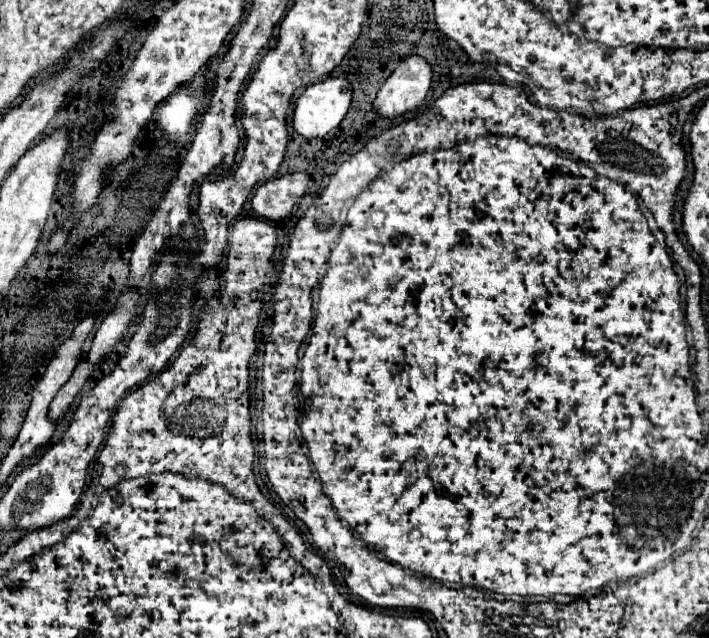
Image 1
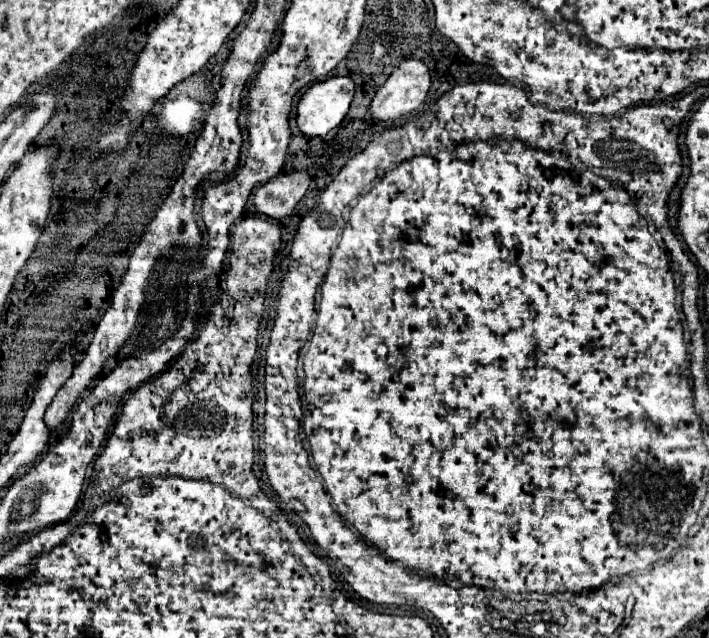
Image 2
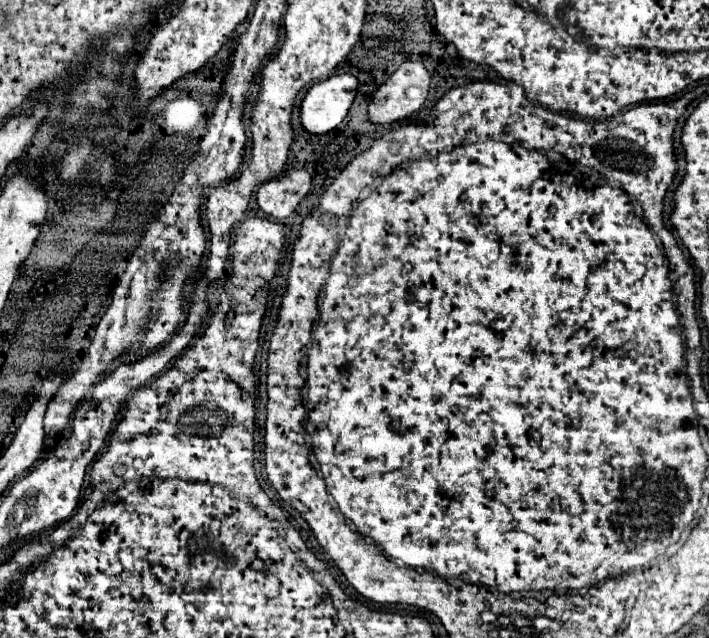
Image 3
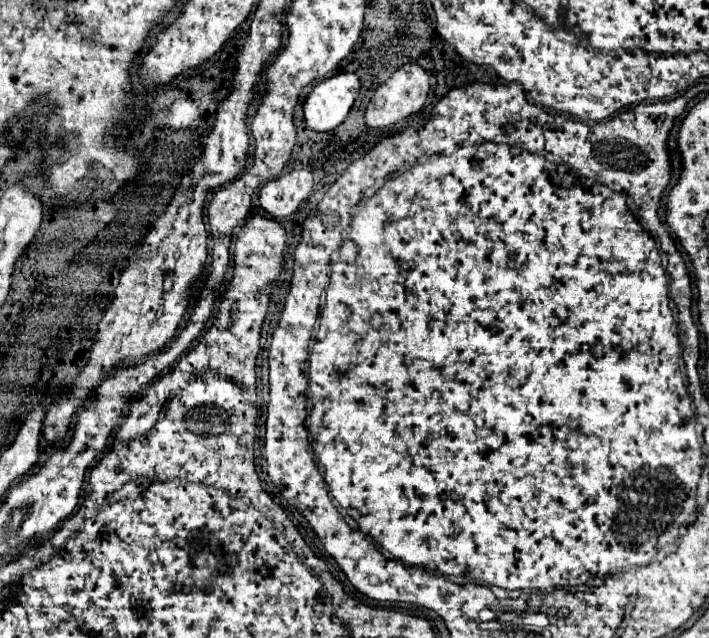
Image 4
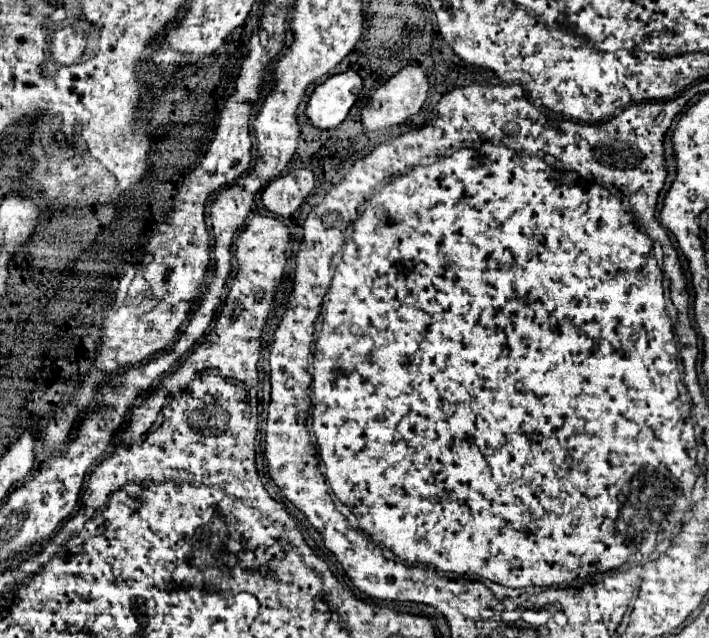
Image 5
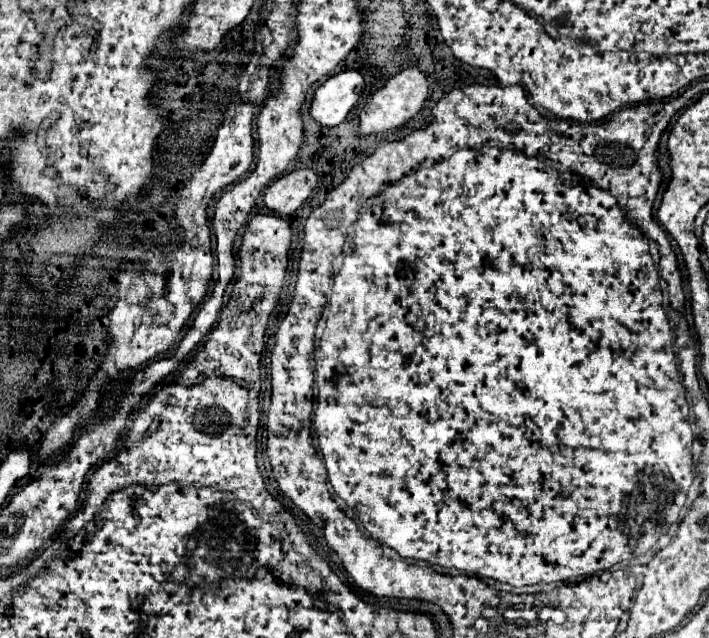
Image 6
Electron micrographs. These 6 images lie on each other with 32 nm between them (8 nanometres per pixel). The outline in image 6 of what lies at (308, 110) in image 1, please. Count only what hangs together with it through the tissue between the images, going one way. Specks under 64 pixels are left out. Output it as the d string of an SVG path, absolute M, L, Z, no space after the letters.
M356 70L340 72L316 88L310 102L310 116L324 128L338 126L364 90L364 78Z

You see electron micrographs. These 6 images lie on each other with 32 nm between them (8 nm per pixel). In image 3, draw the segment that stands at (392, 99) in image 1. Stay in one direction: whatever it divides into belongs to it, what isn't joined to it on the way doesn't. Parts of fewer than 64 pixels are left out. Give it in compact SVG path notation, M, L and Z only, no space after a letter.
M406 60L402 66L376 90L368 118L372 124L392 124L420 110L430 88L430 74L422 62Z

